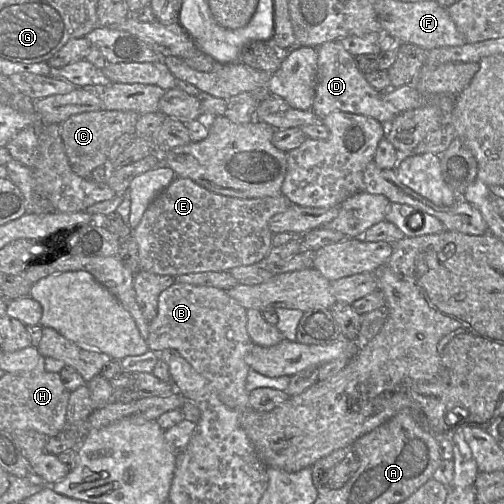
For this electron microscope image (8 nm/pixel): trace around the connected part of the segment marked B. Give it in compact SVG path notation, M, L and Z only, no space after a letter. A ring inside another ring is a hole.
M174 282L158 298L156 316L149 323L147 345L153 352L177 350L206 378L220 401L240 413L251 410L246 379L250 367L245 356L254 344L247 331L247 309L225 290Z

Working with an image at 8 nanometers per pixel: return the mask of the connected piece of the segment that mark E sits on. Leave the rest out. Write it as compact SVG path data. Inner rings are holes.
M189 178L175 179L148 205L137 227L131 231L139 253L139 271L177 277L200 272L230 271L239 266L260 264L272 248L269 220L285 212L290 205L283 195L241 199L216 194Z

